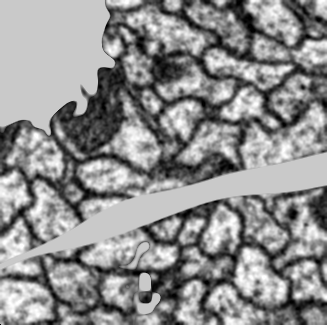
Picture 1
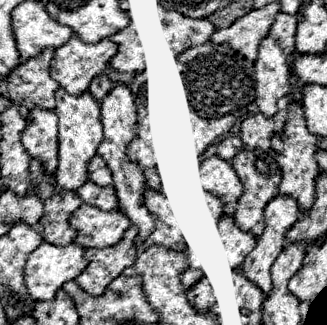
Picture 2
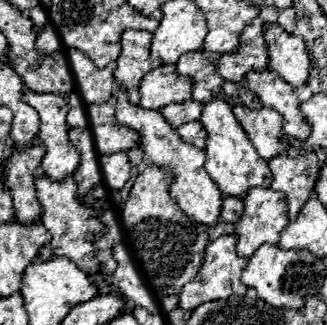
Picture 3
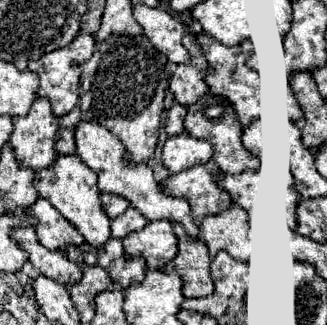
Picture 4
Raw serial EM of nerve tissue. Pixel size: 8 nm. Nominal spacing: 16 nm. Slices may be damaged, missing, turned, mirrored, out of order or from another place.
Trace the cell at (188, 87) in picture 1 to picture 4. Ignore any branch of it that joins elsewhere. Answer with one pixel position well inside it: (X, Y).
(211, 117)

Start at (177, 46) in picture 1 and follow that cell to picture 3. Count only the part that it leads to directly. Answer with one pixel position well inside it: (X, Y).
(72, 227)

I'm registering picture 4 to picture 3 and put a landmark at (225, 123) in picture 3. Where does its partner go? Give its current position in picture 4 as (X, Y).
(85, 223)

